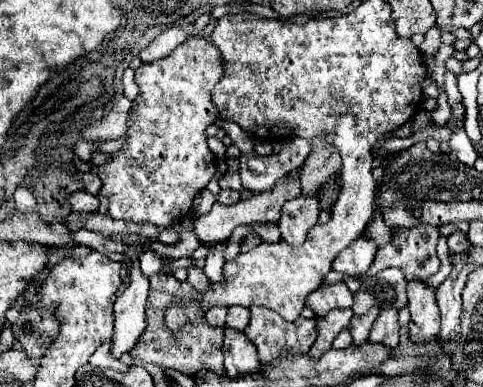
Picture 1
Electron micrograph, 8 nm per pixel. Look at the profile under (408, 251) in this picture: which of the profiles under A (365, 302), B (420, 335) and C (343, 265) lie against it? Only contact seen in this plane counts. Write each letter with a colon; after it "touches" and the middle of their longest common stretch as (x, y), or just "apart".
A: touches (387, 268)
B: touches (417, 279)
C: touches (372, 262)

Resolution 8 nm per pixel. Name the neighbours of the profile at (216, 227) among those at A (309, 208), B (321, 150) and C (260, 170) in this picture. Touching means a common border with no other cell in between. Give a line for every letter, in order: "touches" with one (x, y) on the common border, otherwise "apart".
A: touches (285, 202)
B: touches (299, 184)
C: touches (272, 187)

